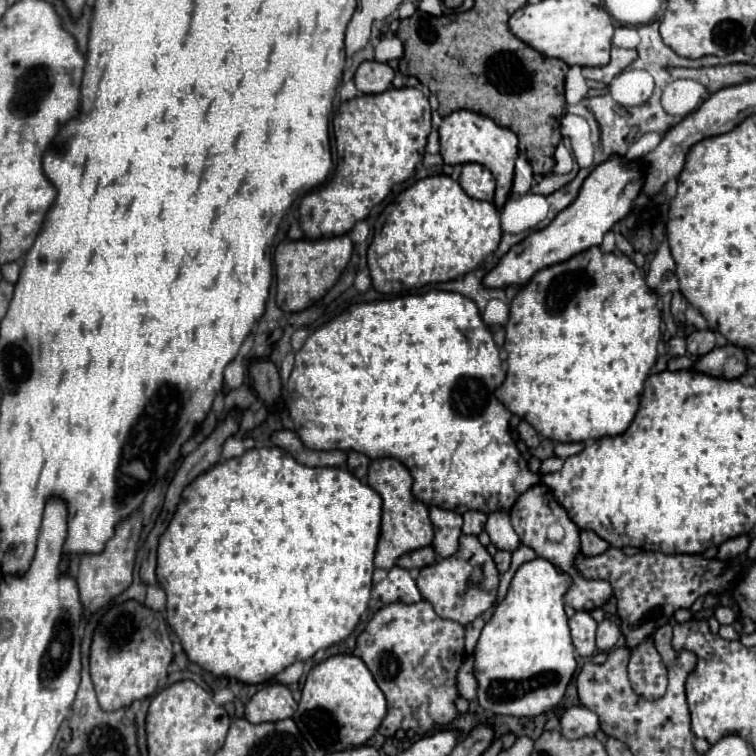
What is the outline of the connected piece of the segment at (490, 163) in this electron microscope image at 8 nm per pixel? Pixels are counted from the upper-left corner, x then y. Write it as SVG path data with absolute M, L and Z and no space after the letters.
M455 110L443 118L443 122L439 126L439 142L441 142L441 156L447 164L455 166L455 164L477 162L477 164L485 166L487 170L491 170L493 178L497 180L495 206L501 208L511 192L513 168L515 168L515 160L517 160L517 136L511 130L497 126L487 116L481 116L471 110Z

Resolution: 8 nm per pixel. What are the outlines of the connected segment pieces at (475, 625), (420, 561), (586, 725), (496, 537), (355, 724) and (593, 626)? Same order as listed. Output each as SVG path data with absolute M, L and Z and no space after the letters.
M479 616L475 622L471 622L471 624L465 626L465 652L467 654L475 652L475 646L477 646L477 640L479 640L479 634L481 634L483 626L485 626L483 616Z
M427 546L427 548L419 548L419 550L411 552L411 554L403 554L403 558L399 558L397 564L399 564L401 568L405 568L405 570L413 570L413 568L421 570L421 568L431 566L431 564L435 564L435 562L437 562L435 550L433 550L431 546Z
M573 706L561 716L561 734L569 740L595 736L599 728L599 716L585 706Z
M507 512L489 514L485 530L487 530L492 544L498 550L512 552L521 545L519 536L515 534L515 530L513 530L513 526L509 522L509 514Z
M339 654L311 668L293 720L299 726L303 738L307 738L315 750L339 752L347 746L365 744L381 726L385 712L385 696L375 684L365 662L357 656Z
M577 612L573 618L569 618L569 628L571 628L571 640L575 650L581 656L593 656L597 652L595 646L595 632L597 632L597 622L589 612Z

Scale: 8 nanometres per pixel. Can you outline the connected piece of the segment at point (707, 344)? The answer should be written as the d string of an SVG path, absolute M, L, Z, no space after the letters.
M695 330L687 338L687 354L699 358L715 348L715 334L711 330Z

